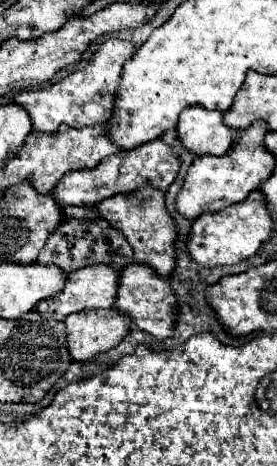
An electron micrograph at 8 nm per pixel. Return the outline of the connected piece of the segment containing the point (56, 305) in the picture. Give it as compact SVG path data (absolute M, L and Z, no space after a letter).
M85 266L67 276L67 284L63 292L55 298L47 298L35 306L45 318L49 320L63 320L73 312L89 310L89 308L113 308L115 298L117 298L117 288L119 288L119 278L121 270L115 270L115 266Z

